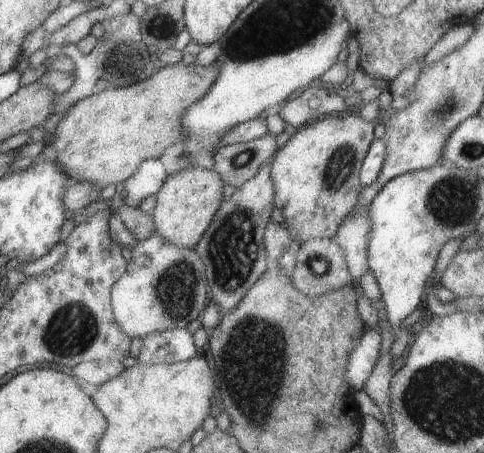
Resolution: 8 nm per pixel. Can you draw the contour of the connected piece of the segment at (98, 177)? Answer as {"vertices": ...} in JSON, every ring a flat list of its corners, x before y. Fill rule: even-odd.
{"vertices":[[216,62,207,66,182,63,164,65,138,84,124,87,107,86,102,91,76,101,56,124,54,132,50,132,50,138,43,126,29,129,30,142,43,143,43,152,62,168,62,172,66,172,66,176,70,176,73,180,90,182,96,188,102,189,108,184,124,181,138,170,138,164,148,159,158,159,168,146,184,140,180,116,186,108,198,102,208,92,216,76,218,76]]}

